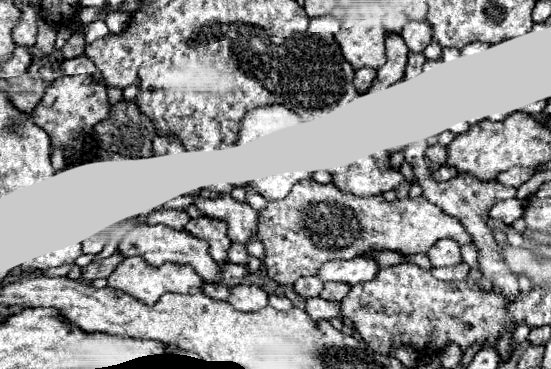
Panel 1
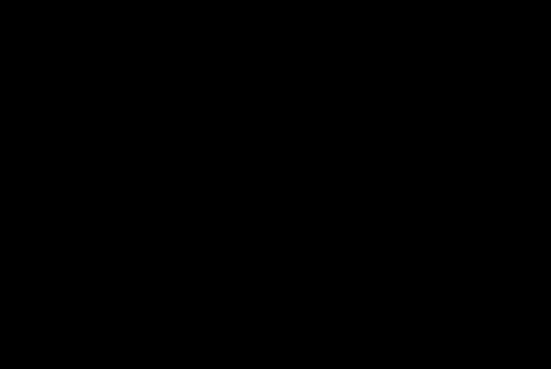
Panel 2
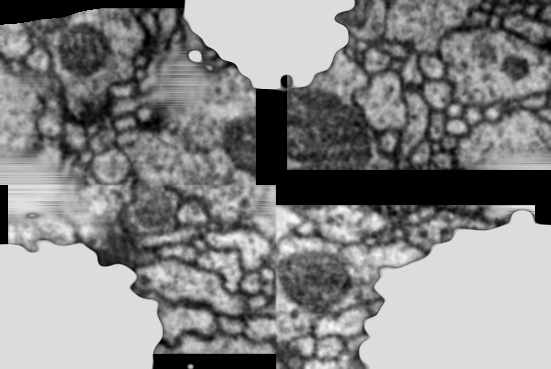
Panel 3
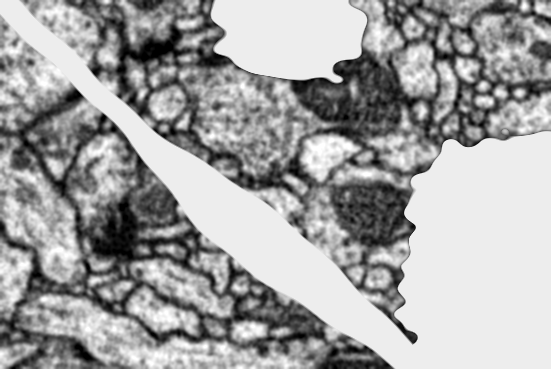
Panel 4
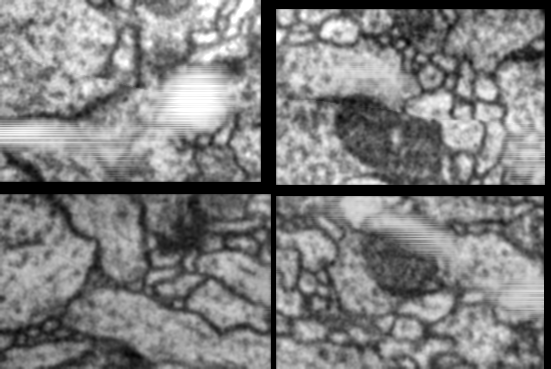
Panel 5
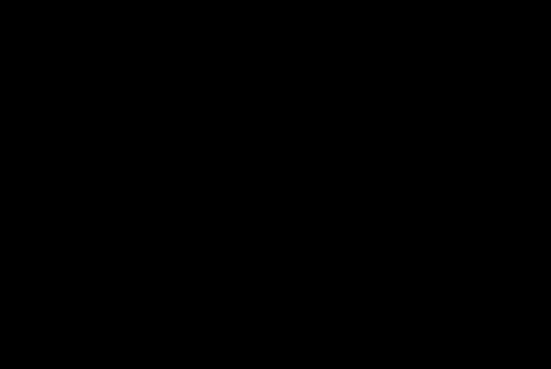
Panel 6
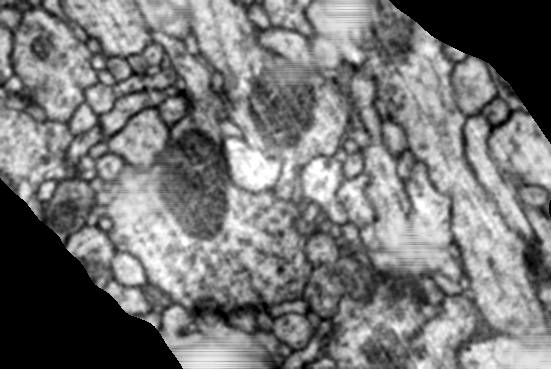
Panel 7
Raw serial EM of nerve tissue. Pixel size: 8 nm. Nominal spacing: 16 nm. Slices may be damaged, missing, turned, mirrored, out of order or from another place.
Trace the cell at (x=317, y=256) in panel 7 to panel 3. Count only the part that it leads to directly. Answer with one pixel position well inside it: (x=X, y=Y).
(x=189, y=213)

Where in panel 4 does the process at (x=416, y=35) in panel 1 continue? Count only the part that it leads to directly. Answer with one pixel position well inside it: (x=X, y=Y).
(x=469, y=70)

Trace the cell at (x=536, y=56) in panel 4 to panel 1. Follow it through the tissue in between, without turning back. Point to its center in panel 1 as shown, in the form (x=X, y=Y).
(x=466, y=6)

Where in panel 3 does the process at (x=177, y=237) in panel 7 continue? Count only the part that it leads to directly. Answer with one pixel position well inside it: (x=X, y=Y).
(x=234, y=132)

